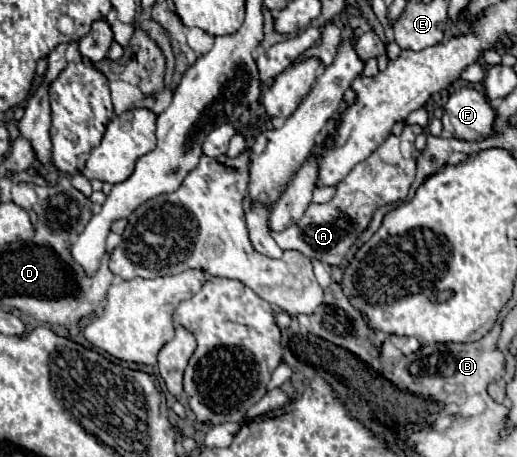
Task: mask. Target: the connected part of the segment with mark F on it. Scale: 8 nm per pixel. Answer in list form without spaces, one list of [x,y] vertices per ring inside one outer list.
[[[462,87],[450,95],[444,105],[442,123],[452,131],[456,139],[482,141],[494,135],[496,109],[490,105],[488,97],[470,87]]]

